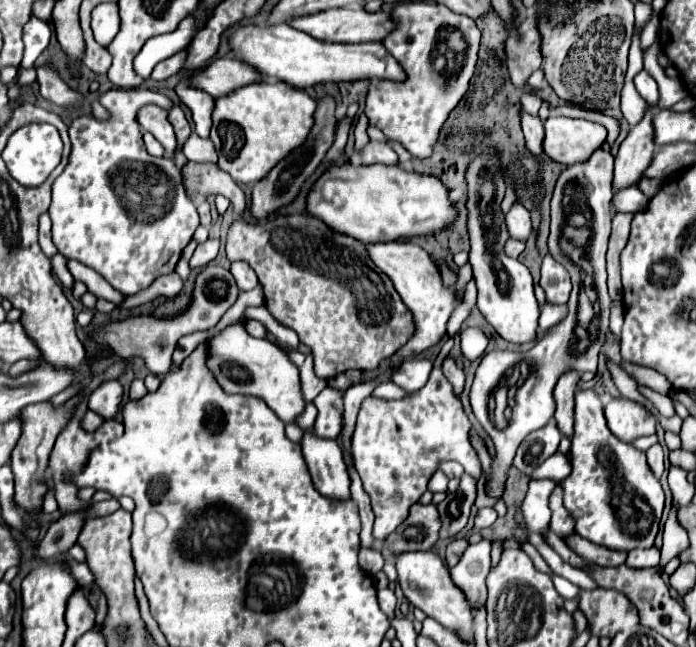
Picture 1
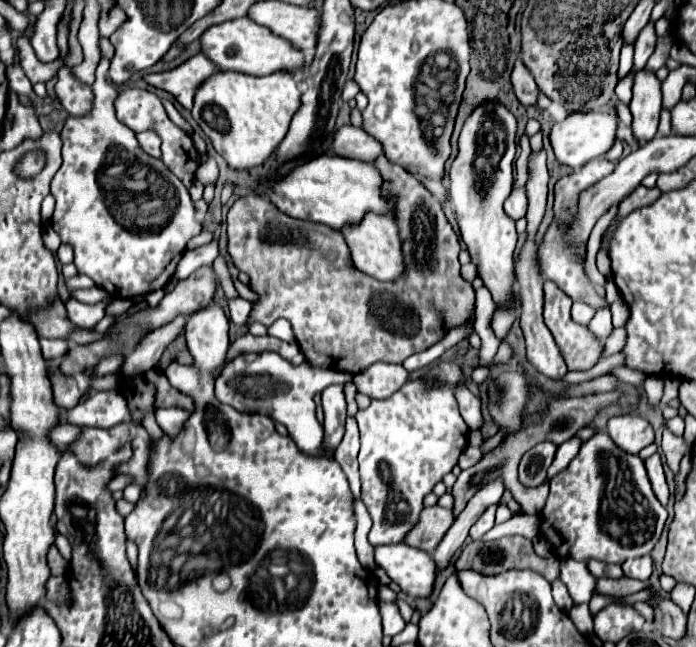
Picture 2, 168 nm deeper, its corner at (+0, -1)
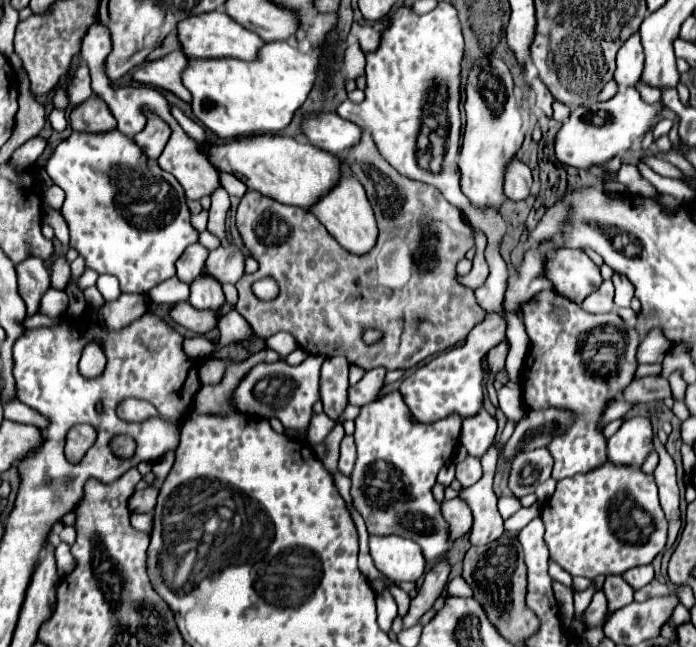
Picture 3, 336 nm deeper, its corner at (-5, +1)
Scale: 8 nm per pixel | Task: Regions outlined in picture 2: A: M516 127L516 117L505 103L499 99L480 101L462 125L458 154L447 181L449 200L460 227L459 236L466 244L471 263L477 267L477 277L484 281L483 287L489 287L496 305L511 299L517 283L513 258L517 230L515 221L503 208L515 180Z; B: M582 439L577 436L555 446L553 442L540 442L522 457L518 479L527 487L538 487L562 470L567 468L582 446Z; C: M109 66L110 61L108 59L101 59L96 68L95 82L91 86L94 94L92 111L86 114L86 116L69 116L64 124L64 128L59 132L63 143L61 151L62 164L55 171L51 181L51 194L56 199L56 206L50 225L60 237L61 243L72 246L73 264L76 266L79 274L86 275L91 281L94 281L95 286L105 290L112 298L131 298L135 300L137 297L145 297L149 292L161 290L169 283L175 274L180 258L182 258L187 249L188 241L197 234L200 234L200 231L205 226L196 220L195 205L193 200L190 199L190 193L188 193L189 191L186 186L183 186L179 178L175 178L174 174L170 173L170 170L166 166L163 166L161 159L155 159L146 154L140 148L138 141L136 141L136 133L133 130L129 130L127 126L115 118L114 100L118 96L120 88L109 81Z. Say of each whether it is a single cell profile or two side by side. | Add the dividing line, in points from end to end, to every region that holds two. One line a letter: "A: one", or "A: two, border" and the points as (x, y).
A: one
B: two, border (557, 446), (553, 459), (546, 471), (548, 479)
C: one

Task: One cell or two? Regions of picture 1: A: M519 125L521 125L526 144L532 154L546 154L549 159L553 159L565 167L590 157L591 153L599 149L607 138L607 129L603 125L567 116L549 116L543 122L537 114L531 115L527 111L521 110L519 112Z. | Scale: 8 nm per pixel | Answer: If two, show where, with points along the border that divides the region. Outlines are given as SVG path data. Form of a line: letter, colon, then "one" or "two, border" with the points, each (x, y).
A: two, border (543, 122), (544, 134), (541, 142), (543, 153)

